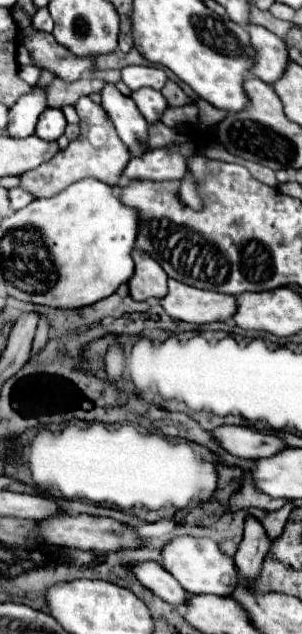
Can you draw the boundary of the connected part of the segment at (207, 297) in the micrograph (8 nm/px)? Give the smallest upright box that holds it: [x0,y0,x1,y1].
[159,280,235,324]

